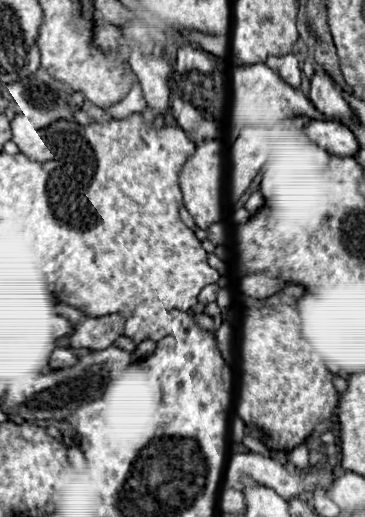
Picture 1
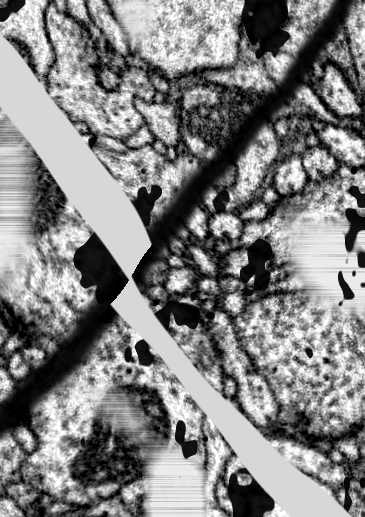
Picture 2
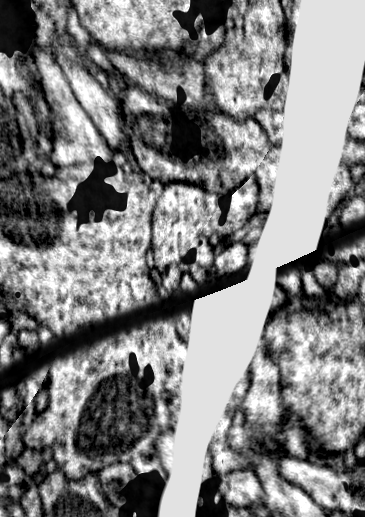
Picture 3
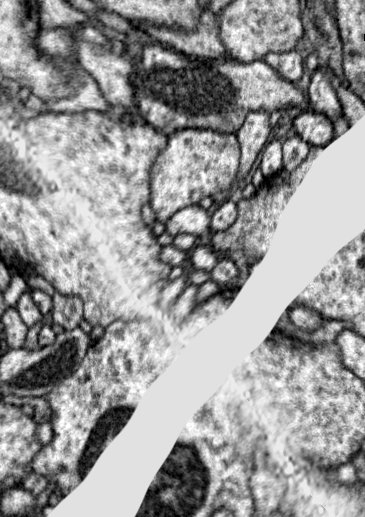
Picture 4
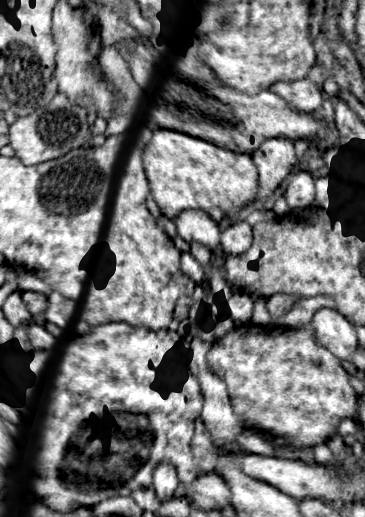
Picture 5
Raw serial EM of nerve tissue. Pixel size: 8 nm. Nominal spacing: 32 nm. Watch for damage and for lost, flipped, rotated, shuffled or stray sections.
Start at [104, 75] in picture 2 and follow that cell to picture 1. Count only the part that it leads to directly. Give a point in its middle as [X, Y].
[107, 37]

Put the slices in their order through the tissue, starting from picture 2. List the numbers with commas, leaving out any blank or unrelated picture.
2, 1, 4, 5, 3

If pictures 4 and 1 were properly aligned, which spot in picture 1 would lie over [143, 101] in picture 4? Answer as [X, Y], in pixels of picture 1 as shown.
[175, 102]

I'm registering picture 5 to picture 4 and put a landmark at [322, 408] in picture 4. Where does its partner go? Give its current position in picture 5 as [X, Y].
[293, 389]

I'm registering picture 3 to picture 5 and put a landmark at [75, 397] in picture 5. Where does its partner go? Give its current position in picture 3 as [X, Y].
[93, 362]

